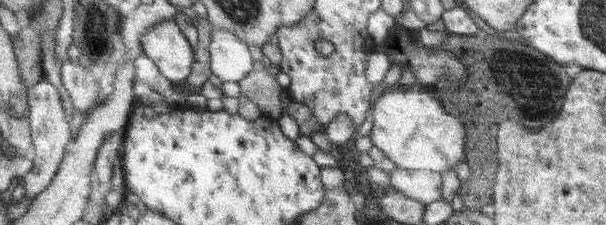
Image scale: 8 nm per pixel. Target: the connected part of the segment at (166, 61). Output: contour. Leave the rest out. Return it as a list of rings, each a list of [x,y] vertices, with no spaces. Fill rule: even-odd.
[[[177,19],[153,25],[143,36],[142,47],[174,84],[187,81],[194,73],[197,50]]]

